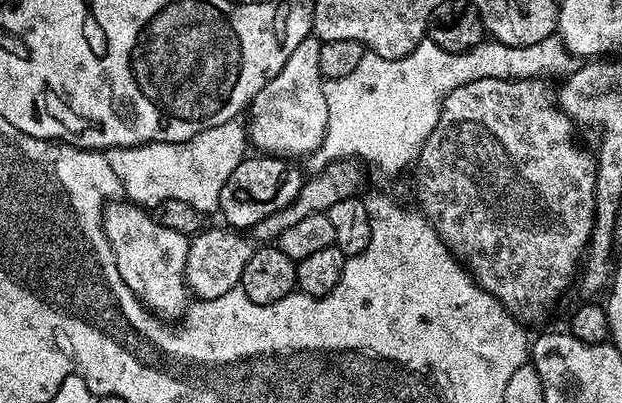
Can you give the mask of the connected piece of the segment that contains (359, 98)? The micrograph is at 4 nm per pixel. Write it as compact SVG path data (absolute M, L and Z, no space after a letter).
M557 37L524 47L484 41L467 51L457 52L424 41L400 59L365 53L361 65L349 77L324 82L327 128L321 145L309 156L309 163L315 169L322 169L331 163L364 159L367 163L376 163L385 174L395 175L418 160L429 133L433 133L441 117L443 99L453 89L488 77L563 77L565 67L571 67L571 52Z

